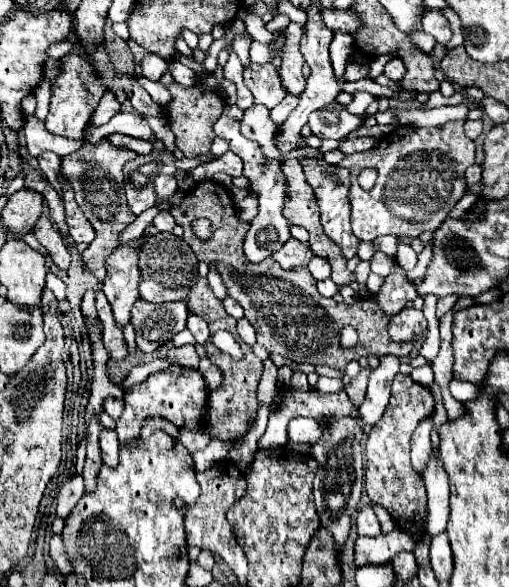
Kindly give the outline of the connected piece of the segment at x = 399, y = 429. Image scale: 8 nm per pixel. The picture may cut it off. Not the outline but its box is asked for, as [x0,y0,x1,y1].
[365,373,435,535]

